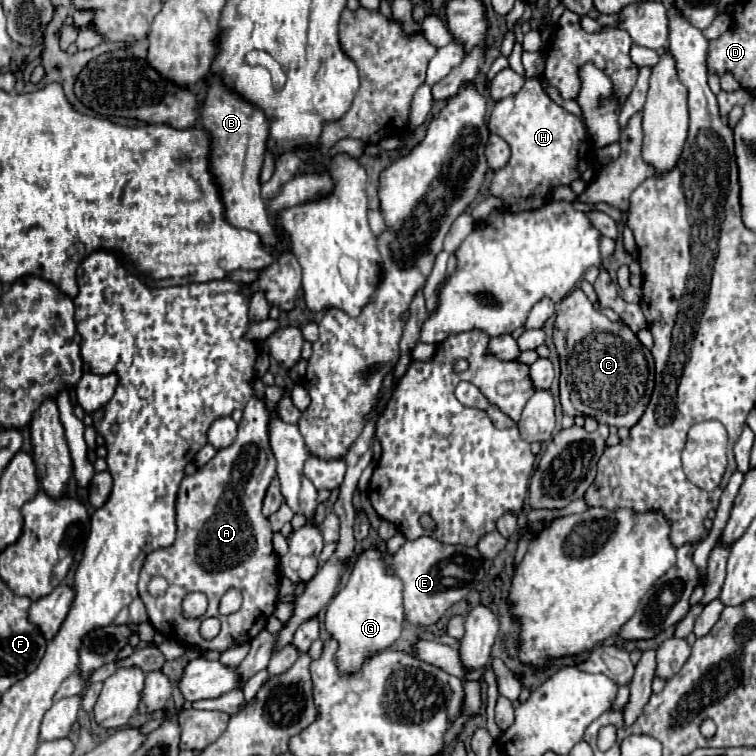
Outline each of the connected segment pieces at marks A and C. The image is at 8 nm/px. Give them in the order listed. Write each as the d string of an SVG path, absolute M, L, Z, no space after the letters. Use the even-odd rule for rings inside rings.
M252 396L238 424L236 442L226 450L218 450L206 466L182 480L182 490L178 490L178 536L174 544L150 554L142 566L138 582L140 598L146 604L150 624L170 640L224 652L260 634L274 612L280 580L276 572L278 556L272 548L270 522L262 516L266 486L276 476L276 458L270 448L270 420L266 402ZM158 577L163 577L168 586L160 596L154 596L146 586ZM230 588L242 592L244 608L222 616L218 604ZM190 592L206 594L206 616L216 616L222 622L222 630L214 640L200 636L198 620L184 618L182 600Z
M578 288L560 302L554 342L560 352L562 412L569 416L592 416L600 424L616 428L632 428L642 418L654 390L654 358L626 324L612 322L596 312ZM582 338L586 338L590 346L578 346ZM594 342L598 342L598 346L594 346ZM574 386L598 386L598 394L594 394L594 398L582 398L582 394L574 394Z

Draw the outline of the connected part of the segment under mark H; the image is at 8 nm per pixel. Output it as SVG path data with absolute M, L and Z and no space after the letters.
M538 78L526 80L518 94L494 106L488 120L488 130L504 138L512 152L508 164L494 172L490 194L502 200L502 210L514 214L546 204L552 190L558 186L570 186L582 176L582 168L590 166L592 162L584 122L554 104L542 90Z

